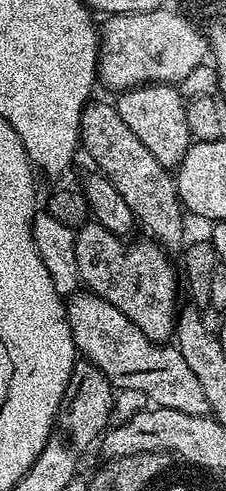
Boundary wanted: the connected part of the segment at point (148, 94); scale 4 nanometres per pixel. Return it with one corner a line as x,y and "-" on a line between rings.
140,84
137,88
129,88
128,91
119,93
114,100
115,108
123,121
130,126
147,150
154,154
158,162
169,170
179,168
182,158
188,153
188,145
193,143
190,130
186,126
188,106
185,97
180,97
180,90
175,84

